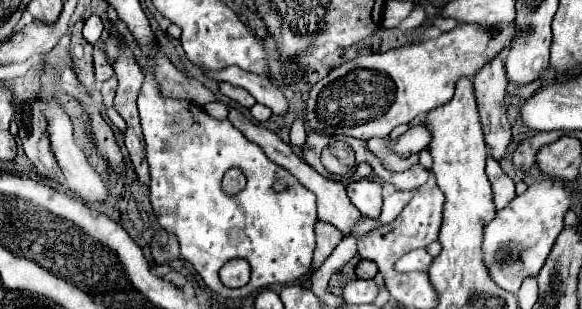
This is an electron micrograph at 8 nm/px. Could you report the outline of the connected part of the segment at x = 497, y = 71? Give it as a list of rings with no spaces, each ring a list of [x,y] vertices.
[[[498,54],[496,60],[484,64],[480,72],[472,78],[472,82],[486,144],[490,146],[490,154],[496,160],[500,160],[510,142],[510,124],[506,120],[506,104],[504,104],[508,76],[502,56]]]

